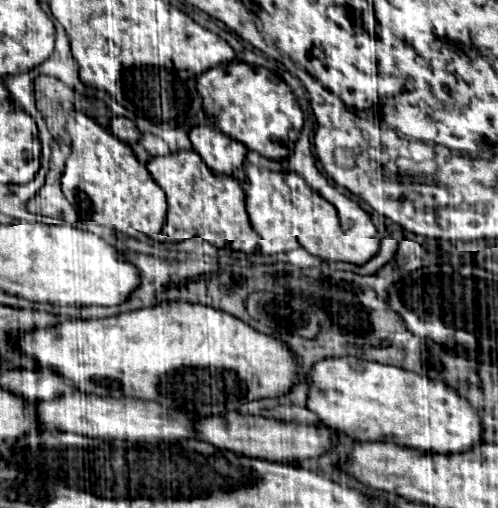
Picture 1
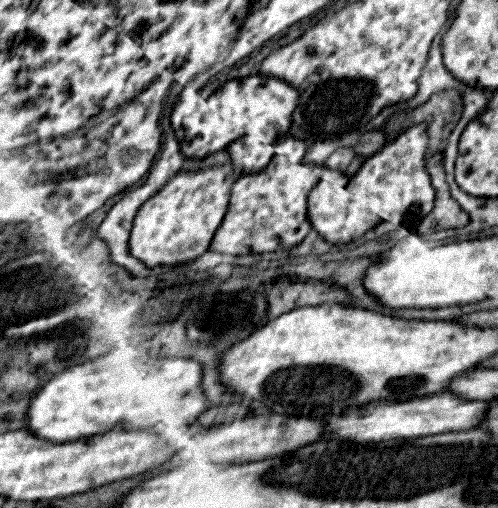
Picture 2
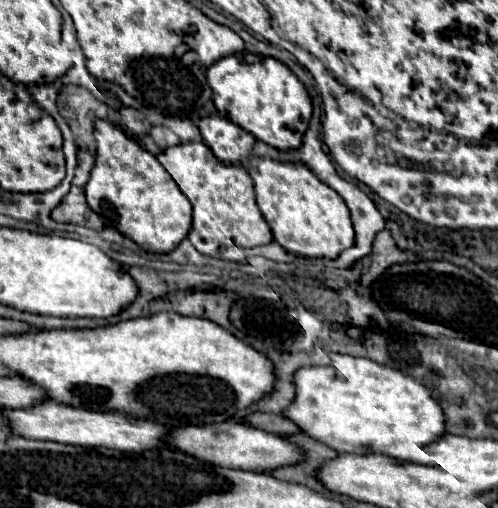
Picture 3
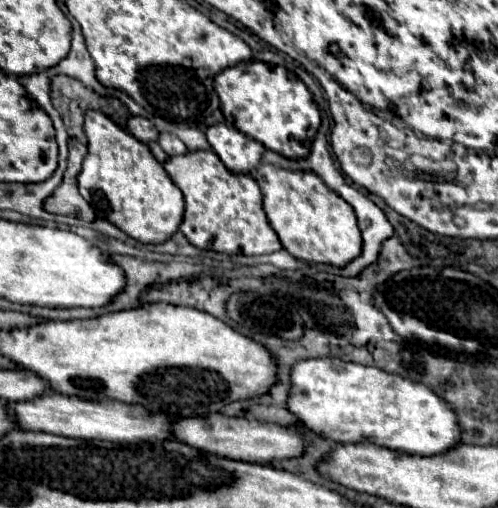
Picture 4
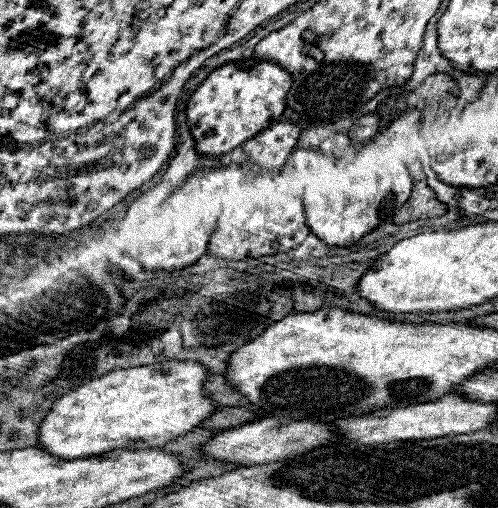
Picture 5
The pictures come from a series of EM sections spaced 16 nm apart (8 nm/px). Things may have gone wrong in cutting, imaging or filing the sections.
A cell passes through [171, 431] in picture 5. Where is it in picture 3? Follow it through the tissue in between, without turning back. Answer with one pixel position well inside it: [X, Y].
[351, 411]

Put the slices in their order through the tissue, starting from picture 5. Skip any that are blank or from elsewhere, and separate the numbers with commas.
5, 3, 2, 4, 1

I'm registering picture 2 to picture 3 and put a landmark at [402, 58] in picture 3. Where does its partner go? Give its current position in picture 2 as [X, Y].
[80, 67]

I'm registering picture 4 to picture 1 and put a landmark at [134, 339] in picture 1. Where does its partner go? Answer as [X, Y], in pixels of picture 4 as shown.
[117, 340]

